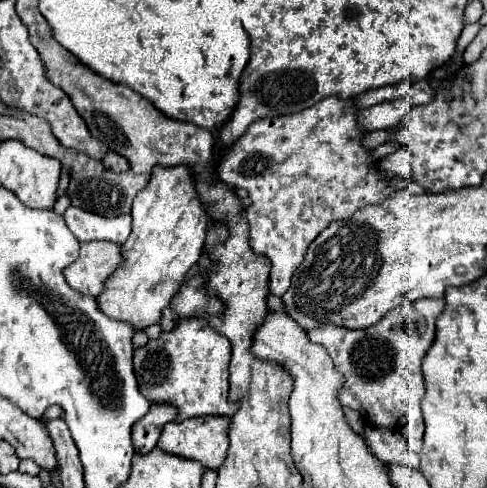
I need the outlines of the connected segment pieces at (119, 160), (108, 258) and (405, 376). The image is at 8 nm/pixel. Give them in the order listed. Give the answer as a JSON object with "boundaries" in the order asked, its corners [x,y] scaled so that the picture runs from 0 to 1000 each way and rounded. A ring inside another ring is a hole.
{"boundaries":[[[[224,309],[224,314],[216,318],[211,338],[220,338],[220,342],[224,342],[228,350],[236,350],[236,355],[257,355],[257,350],[269,346],[269,342],[265,342],[265,330],[261,330],[257,322],[248,322],[244,314],[232,314],[232,309]]],[[[183,494],[166,498],[166,523],[129,555],[129,564],[154,596],[199,609],[211,596],[211,584],[224,564],[244,543],[253,543],[253,535],[257,527],[244,498]]],[[[869,613],[823,625],[819,633],[795,641],[778,666],[745,678],[713,678],[688,674],[688,666],[667,666],[667,674],[643,674],[634,695],[655,703],[671,715],[684,736],[684,748],[708,773],[708,789],[700,797],[700,830],[721,834],[733,842],[754,867],[799,875],[799,879],[828,879],[828,855],[864,855],[860,826],[873,809],[873,781],[864,764],[864,736],[881,719],[893,695],[893,654],[910,637],[910,613]]]]}

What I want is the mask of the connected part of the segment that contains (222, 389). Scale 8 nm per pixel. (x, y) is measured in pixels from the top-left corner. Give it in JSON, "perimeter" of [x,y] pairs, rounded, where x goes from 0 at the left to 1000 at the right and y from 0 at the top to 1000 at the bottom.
{"perimeter":[[[368,654],[351,678],[331,678],[322,695],[306,695],[294,711],[277,715],[273,756],[285,785],[285,801],[310,826],[351,826],[368,838],[363,863],[409,855],[409,850],[478,850],[487,842],[487,826],[470,822],[470,740],[474,740],[474,707],[466,691],[446,682],[425,654]]]}

